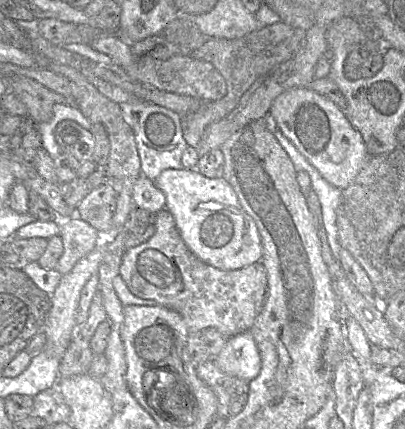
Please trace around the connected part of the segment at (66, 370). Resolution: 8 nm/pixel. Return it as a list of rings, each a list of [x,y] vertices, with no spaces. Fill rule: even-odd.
[[[75,334],[59,365],[59,378],[87,373],[93,358],[89,342]]]

